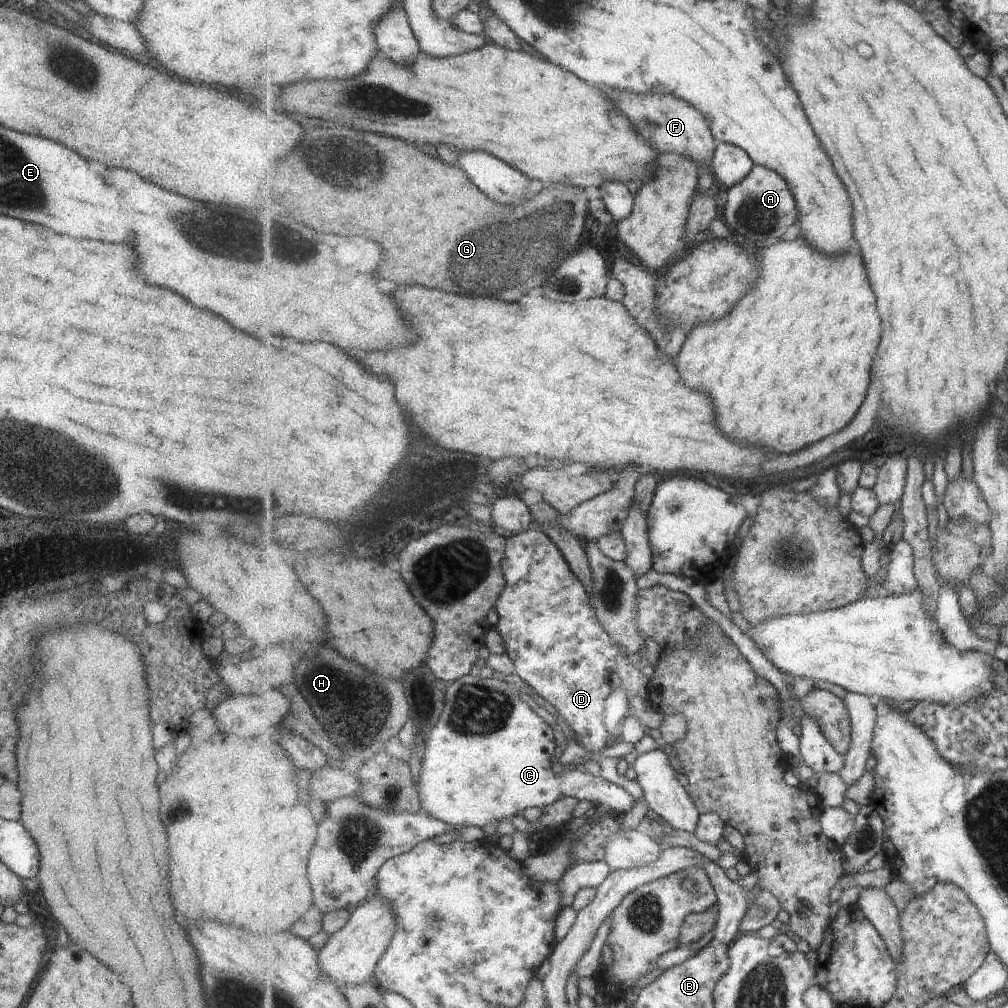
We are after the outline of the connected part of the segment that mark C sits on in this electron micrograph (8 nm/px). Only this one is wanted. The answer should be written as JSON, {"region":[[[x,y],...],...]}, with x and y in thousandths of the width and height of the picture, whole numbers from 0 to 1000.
{"region":[[[463,670],[445,678],[444,685],[445,687],[442,687],[442,696],[440,697],[440,702],[436,714],[425,730],[423,730],[420,744],[415,746],[418,751],[418,760],[413,776],[415,787],[417,788],[417,795],[419,796],[419,804],[422,808],[426,807],[427,811],[435,812],[442,815],[447,821],[453,821],[453,823],[455,823],[457,820],[464,819],[479,821],[479,819],[483,819],[483,817],[487,817],[487,815],[494,817],[499,812],[509,811],[515,808],[515,806],[519,807],[519,804],[525,804],[525,802],[531,802],[531,800],[538,803],[540,800],[548,799],[550,796],[555,795],[557,788],[561,791],[570,791],[572,794],[583,794],[589,801],[596,800],[611,806],[616,806],[616,808],[624,806],[624,804],[630,800],[630,791],[626,790],[626,788],[616,782],[616,780],[612,780],[612,778],[606,777],[595,770],[590,771],[586,769],[585,765],[576,766],[575,763],[569,760],[561,762],[555,760],[551,751],[553,738],[551,738],[551,726],[549,726],[549,722],[547,722],[537,710],[534,710],[533,706],[527,704],[527,700],[513,688],[513,682],[511,680],[495,675],[493,671],[487,670],[483,673],[477,673]]]}

